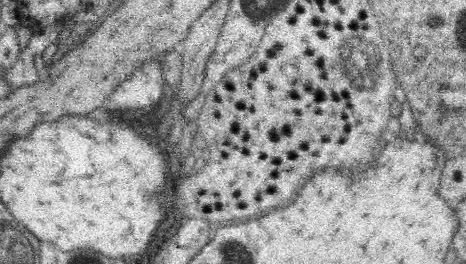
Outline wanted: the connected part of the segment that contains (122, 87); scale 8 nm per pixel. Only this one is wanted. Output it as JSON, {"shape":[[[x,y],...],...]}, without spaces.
{"shape":[[[162,59],[142,65],[115,88],[110,99],[120,111],[136,111],[154,106],[164,96],[166,81],[162,78],[161,66],[157,62]]]}

